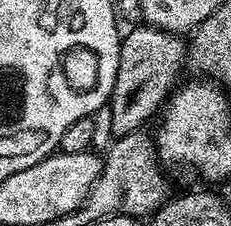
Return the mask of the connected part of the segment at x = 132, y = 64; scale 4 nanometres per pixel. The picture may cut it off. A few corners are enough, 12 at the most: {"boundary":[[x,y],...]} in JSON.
{"boundary":[[138,25],[123,36],[108,106],[117,139],[159,112],[188,47]]}

